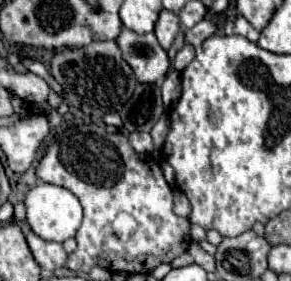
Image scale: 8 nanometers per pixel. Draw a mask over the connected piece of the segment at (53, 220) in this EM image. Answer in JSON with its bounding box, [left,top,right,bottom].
[25,183,83,243]

